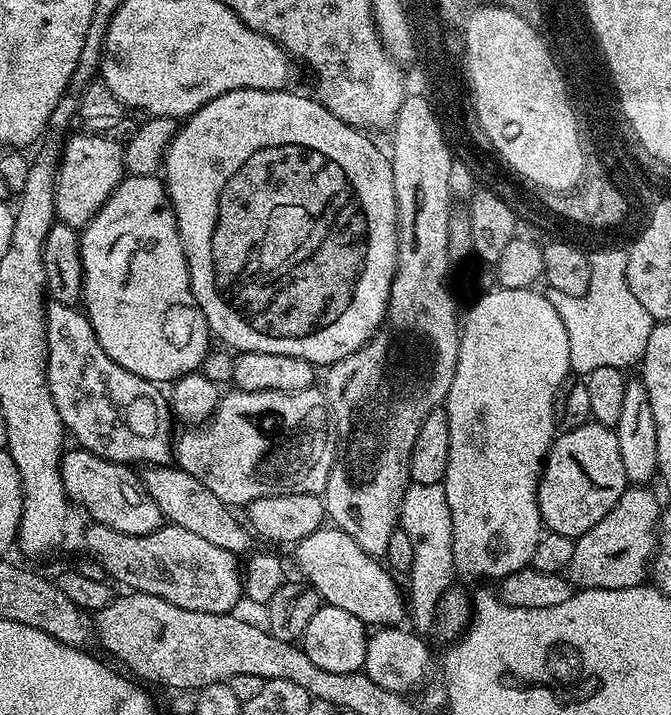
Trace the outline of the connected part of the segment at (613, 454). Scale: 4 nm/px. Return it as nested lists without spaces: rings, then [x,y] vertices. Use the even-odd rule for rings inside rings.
[[[595,422],[578,426],[569,432],[560,432],[552,441],[552,449],[544,461],[544,470],[540,473],[540,489],[536,497],[540,507],[543,527],[549,532],[557,532],[573,538],[586,534],[622,498],[624,489],[629,487],[626,469],[622,467],[622,453],[618,450],[618,438],[613,429]]]

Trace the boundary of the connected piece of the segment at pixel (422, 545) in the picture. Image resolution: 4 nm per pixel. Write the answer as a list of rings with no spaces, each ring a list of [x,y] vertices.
[[[409,483],[400,507],[399,527],[403,528],[406,534],[410,534],[410,542],[414,542],[414,566],[410,573],[412,579],[410,616],[411,619],[412,616],[416,619],[417,629],[433,627],[436,619],[436,604],[440,596],[454,584],[452,576],[454,577],[456,567],[452,557],[450,506],[446,506],[446,512],[440,512],[440,506],[446,506],[443,483]]]

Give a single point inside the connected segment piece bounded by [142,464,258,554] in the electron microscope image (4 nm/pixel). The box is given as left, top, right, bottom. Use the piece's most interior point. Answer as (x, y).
(183, 500)

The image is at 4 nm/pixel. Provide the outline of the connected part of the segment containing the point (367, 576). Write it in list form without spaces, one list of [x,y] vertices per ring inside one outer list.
[[[323,526],[296,542],[294,551],[297,570],[314,590],[318,590],[324,604],[347,610],[366,626],[400,626],[405,623],[406,596],[396,585],[397,577],[377,557],[366,554],[350,534],[335,526]]]

